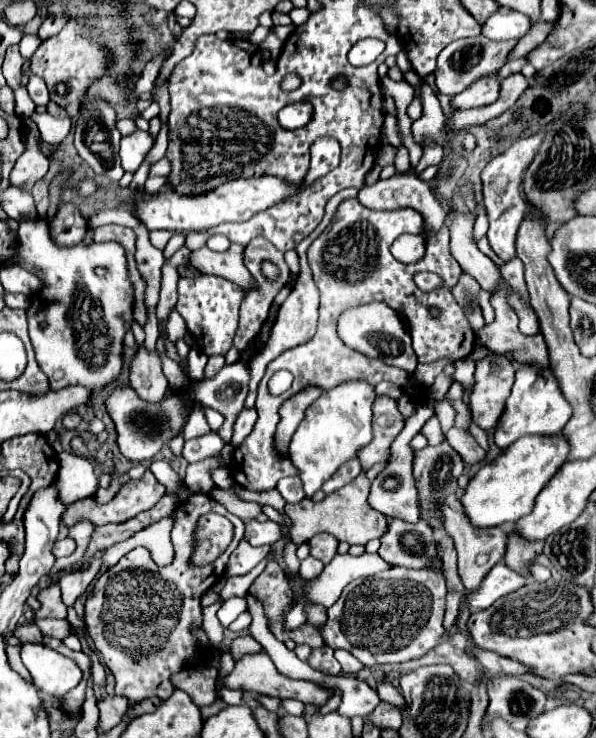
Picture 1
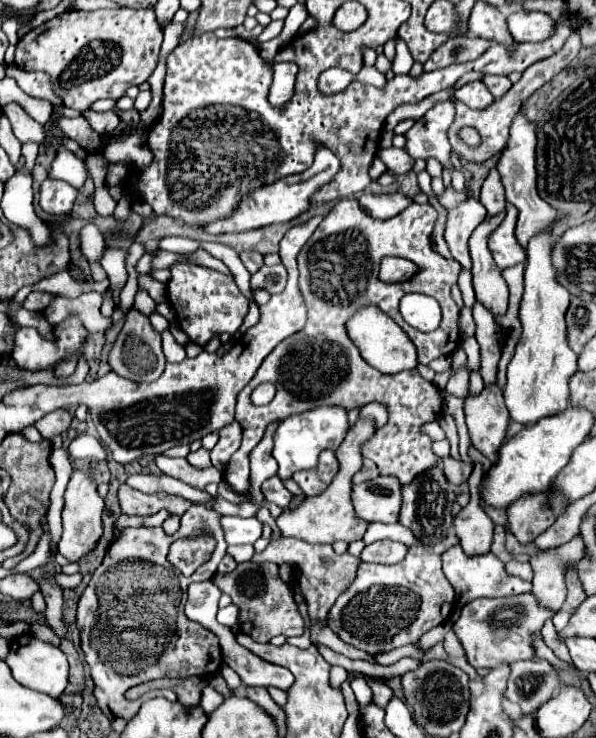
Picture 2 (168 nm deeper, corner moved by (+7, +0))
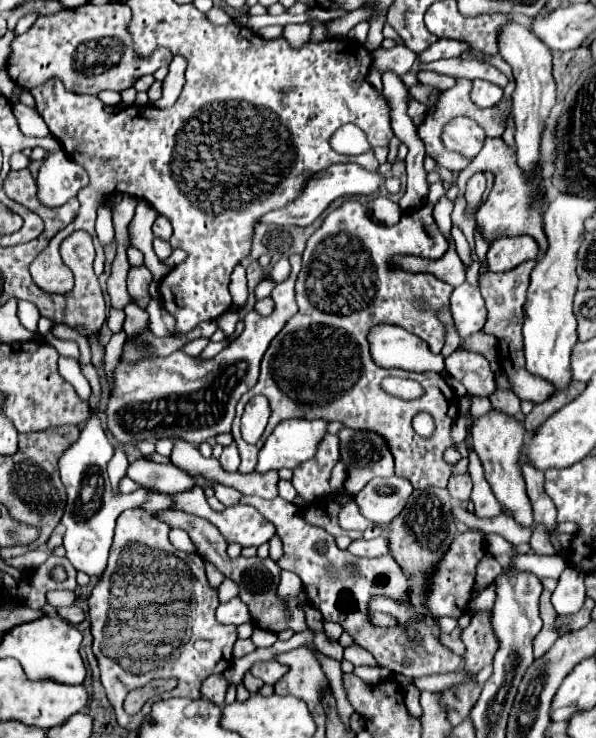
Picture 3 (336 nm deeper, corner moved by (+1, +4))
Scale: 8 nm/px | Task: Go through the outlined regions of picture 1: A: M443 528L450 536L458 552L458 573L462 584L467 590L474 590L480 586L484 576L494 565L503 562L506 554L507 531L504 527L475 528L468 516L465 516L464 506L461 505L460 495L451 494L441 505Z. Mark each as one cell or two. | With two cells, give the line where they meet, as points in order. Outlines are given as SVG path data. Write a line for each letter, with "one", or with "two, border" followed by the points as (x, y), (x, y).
A: one

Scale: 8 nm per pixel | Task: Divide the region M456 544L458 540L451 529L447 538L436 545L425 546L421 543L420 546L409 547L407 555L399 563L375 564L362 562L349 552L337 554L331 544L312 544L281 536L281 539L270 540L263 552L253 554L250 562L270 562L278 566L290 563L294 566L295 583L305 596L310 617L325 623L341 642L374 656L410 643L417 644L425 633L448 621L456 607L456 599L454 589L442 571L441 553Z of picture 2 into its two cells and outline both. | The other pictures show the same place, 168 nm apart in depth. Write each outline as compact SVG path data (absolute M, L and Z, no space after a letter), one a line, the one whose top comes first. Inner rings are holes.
M451 529L447 538L436 545L425 546L421 543L420 546L409 547L407 555L399 563L361 562L353 582L350 582L350 585L346 586L341 594L338 594L333 607L327 613L326 626L330 631L336 633L336 637L339 637L341 642L372 656L410 643L419 643L425 633L448 621L451 612L456 607L455 592L443 574L441 561L441 553L456 544L458 544L458 540Z
M281 536L281 539L270 540L263 552L253 554L250 562L255 564L270 562L276 563L278 566L290 563L294 566L295 583L301 587L303 596L305 596L310 617L325 623L327 613L333 607L338 594L341 594L342 590L349 586L350 582L353 582L358 566L362 561L360 558L350 555L349 552L341 555L335 553L331 544L312 544L297 538Z

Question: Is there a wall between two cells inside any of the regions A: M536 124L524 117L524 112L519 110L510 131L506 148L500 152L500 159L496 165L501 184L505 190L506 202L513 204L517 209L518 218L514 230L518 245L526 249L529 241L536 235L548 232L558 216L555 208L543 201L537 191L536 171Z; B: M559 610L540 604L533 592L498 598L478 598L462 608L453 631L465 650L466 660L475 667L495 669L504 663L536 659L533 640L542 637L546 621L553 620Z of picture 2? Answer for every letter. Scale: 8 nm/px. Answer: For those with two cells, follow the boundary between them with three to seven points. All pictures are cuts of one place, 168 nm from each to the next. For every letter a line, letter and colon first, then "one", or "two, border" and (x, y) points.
A: one
B: one

